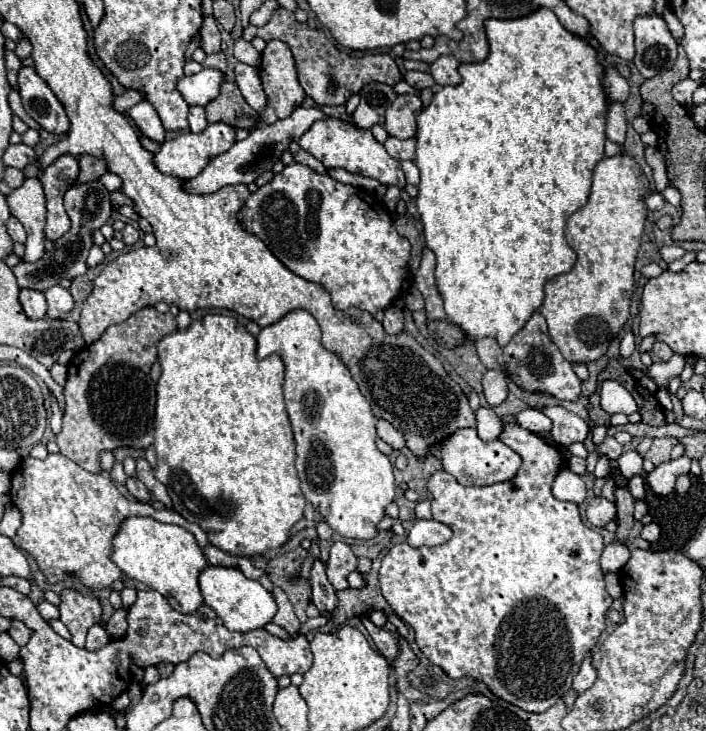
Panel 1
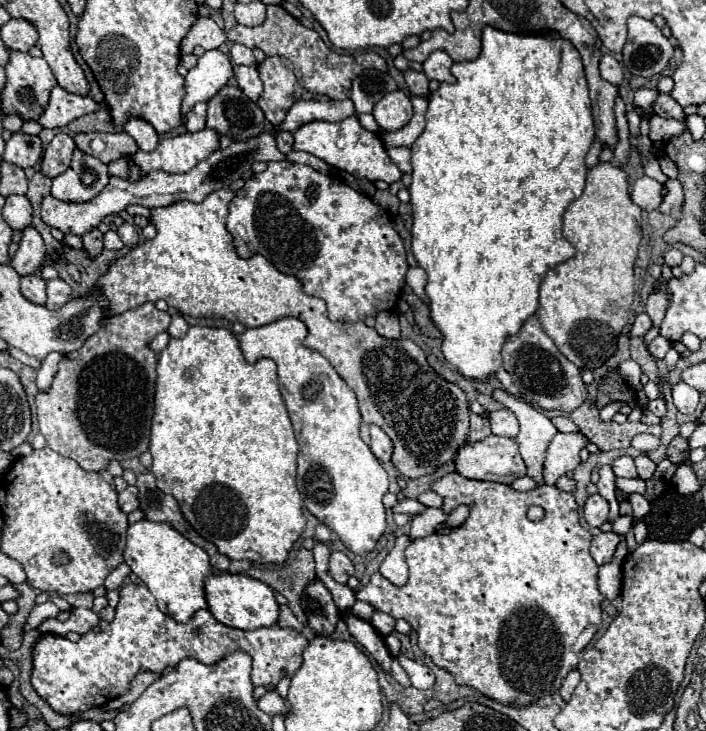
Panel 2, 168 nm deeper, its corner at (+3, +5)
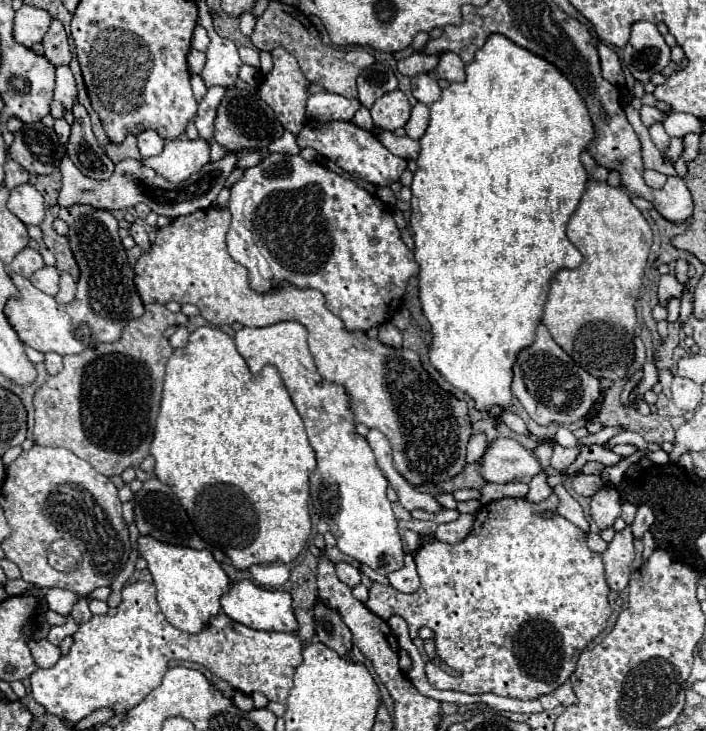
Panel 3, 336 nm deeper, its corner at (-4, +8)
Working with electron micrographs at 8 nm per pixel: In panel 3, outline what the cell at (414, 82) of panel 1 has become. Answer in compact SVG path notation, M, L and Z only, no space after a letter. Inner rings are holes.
M421 73L421 75L411 77L411 89L413 89L413 97L425 105L435 103L441 95L437 81L429 73Z

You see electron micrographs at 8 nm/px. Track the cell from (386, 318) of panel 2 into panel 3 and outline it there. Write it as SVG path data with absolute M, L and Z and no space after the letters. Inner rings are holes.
M385 321L383 325L379 325L379 341L383 341L385 345L391 345L391 347L401 347L401 331L391 323L391 321Z

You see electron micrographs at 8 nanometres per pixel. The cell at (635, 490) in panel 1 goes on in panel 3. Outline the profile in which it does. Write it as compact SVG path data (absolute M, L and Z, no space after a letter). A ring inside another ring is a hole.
M641 505L641 507L639 507L639 511L637 511L637 517L635 517L633 525L631 525L633 535L635 535L635 537L643 537L643 533L653 525L653 521L655 521L655 515L653 515L651 507Z

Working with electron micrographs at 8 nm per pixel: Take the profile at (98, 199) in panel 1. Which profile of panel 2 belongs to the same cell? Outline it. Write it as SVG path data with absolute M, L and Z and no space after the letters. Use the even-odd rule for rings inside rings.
M76 148L70 168L52 182L52 196L64 202L88 202L108 184L108 166Z

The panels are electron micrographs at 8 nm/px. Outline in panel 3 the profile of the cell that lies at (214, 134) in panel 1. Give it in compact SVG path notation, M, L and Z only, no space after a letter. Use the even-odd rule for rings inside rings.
M173 139L165 143L161 155L141 159L143 165L155 169L159 175L167 177L171 183L185 181L197 173L209 161L209 141L197 139Z

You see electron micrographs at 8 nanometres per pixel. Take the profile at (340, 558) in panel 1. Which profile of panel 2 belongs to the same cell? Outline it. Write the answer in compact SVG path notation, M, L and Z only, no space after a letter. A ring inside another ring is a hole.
M332 552L332 556L330 556L330 576L332 576L336 582L342 582L342 584L346 584L350 576L354 576L354 566L352 566L352 562L348 560L346 554L342 554L342 552Z

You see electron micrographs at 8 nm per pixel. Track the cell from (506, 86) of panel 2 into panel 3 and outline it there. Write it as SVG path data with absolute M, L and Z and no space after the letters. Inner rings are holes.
M493 33L493 35L487 39L487 43L475 53L475 59L473 59L469 65L465 65L465 73L467 73L465 83L451 83L447 89L443 89L441 99L431 105L431 121L429 121L429 127L427 127L425 135L423 135L421 141L419 141L419 143L421 143L421 153L419 153L419 159L417 159L417 173L415 173L413 183L411 183L411 191L413 191L413 199L411 199L411 231L413 231L413 241L415 241L415 261L417 261L419 267L421 267L421 271L419 271L419 299L421 299L421 305L423 305L423 315L429 319L429 323L431 323L431 333L433 333L433 345L431 345L431 349L429 349L431 363L433 363L435 369L439 369L439 371L443 373L443 377L445 377L453 387L465 391L465 393L475 401L475 407L477 407L477 409L485 411L485 409L489 409L491 405L507 407L507 405L511 403L511 387L509 387L509 385L511 385L511 367L513 367L513 363L515 363L517 353L519 353L521 349L525 349L527 345L531 345L531 341L535 341L535 329L537 329L537 325L539 325L539 321L541 321L541 317L543 317L543 307L545 307L545 301L547 301L551 277L553 277L559 269L575 269L575 267L579 267L581 261L583 261L579 249L567 239L565 227L567 227L569 217L571 217L573 211L577 209L579 199L581 199L581 195L585 193L585 187L587 187L589 175L587 175L587 171L585 171L585 167L583 167L583 163L581 163L581 153L587 149L589 141L595 137L595 131L593 131L593 123L591 123L591 117L589 117L589 109L587 109L583 97L581 97L581 95L577 93L577 89L571 85L571 81L569 81L553 63L545 61L543 57L539 57L539 55L535 55L535 53L531 53L531 51L527 51L525 47L515 45L511 39L507 39L507 37L501 35L501 33Z

